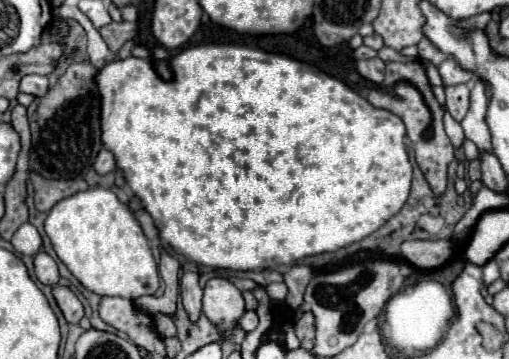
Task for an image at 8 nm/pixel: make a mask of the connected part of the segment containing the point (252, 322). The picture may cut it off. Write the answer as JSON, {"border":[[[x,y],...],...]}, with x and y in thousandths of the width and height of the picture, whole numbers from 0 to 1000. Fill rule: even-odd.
{"border":[[[483,866],[483,872],[475,877],[475,889],[468,894],[468,911],[475,911],[479,922],[495,922],[503,905],[507,905],[507,877],[503,877],[503,866]]]}

